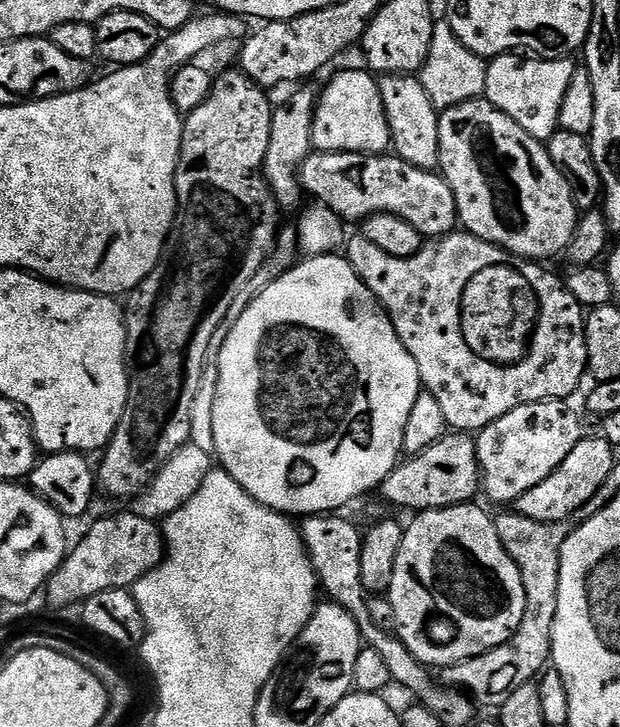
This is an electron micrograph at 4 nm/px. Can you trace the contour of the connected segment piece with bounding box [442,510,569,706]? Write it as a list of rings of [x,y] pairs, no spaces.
[[[514,510],[501,512],[504,513],[495,517],[498,538],[506,554],[514,558],[522,574],[522,586],[526,586],[526,614],[522,614],[522,626],[518,626],[515,634],[502,646],[491,648],[486,654],[463,660],[460,664],[452,664],[442,672],[445,685],[463,690],[480,706],[503,704],[505,696],[518,690],[518,686],[535,681],[549,667],[552,627],[558,600],[560,551],[569,533],[563,523],[542,524]]]

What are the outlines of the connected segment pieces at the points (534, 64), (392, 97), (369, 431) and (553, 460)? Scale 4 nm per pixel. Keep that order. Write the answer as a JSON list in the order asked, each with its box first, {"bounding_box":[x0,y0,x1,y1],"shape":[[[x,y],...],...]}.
[{"bounding_box":[484,54,577,142],"shape":[[[520,54],[497,56],[489,63],[484,96],[502,114],[514,118],[526,134],[546,142],[560,127],[562,98],[577,65],[568,58],[525,58]]]},{"bounding_box":[378,75,440,172],"shape":[[[381,75],[378,83],[382,106],[386,110],[389,132],[392,135],[391,151],[395,155],[401,156],[406,162],[410,162],[410,166],[418,166],[427,172],[439,169],[438,126],[440,125],[440,112],[430,102],[430,94],[426,94],[419,75]]]},{"bounding_box":[214,254,422,518],"shape":[[[333,254],[304,258],[300,261],[266,285],[248,303],[242,318],[234,322],[220,351],[218,390],[214,394],[215,455],[218,460],[220,456],[219,463],[224,471],[229,472],[234,482],[241,484],[259,504],[265,504],[267,508],[273,508],[276,512],[292,518],[332,514],[340,510],[343,504],[348,504],[351,500],[374,491],[375,488],[377,491],[401,459],[404,452],[406,418],[410,418],[410,409],[422,391],[418,366],[414,358],[410,358],[410,350],[402,346],[392,325],[392,319],[386,315],[371,290],[358,278],[358,274],[354,274],[347,259],[343,255]]]},{"bounding_box":[475,400,582,506],"shape":[[[543,400],[537,404],[518,406],[510,410],[510,414],[490,422],[490,426],[478,433],[475,442],[483,495],[488,495],[496,504],[504,504],[500,506],[511,505],[522,494],[526,494],[526,490],[534,490],[538,482],[546,482],[546,478],[550,478],[550,474],[554,474],[554,470],[566,462],[566,454],[570,454],[570,450],[574,450],[582,438],[580,420],[568,406],[562,400]]]}]

